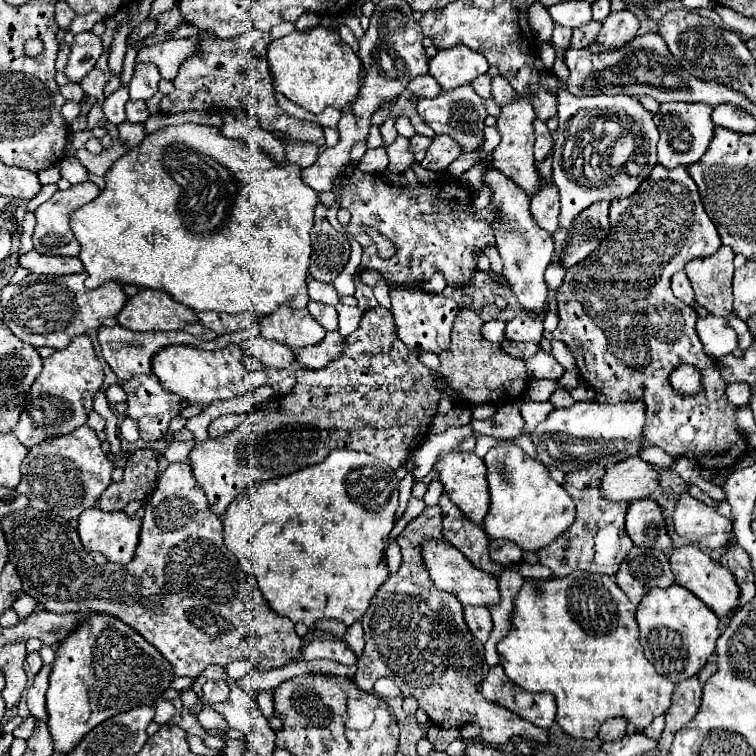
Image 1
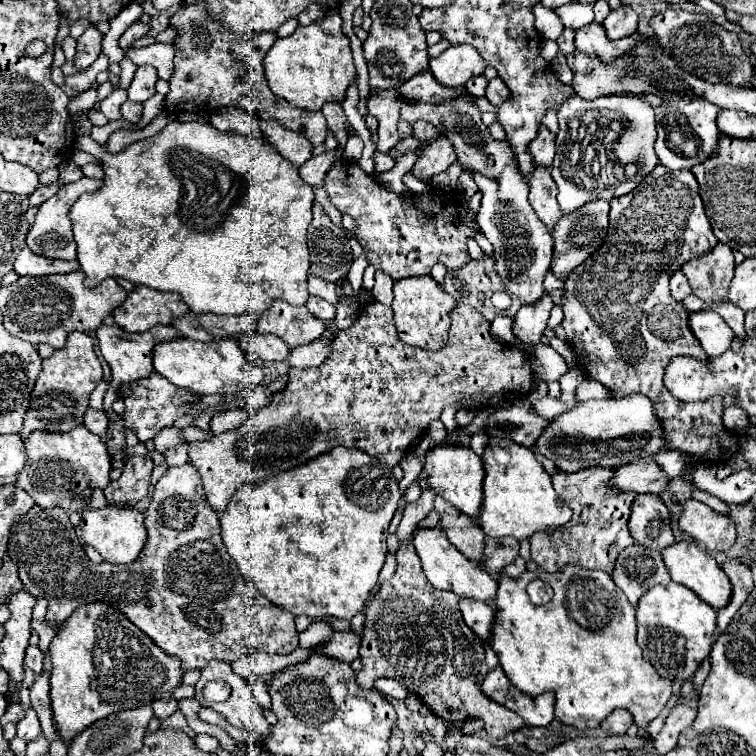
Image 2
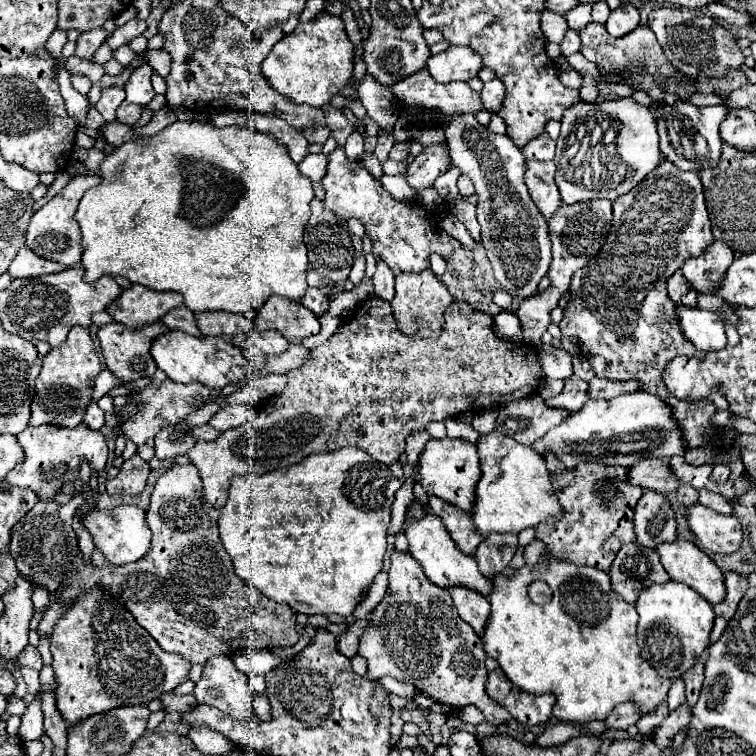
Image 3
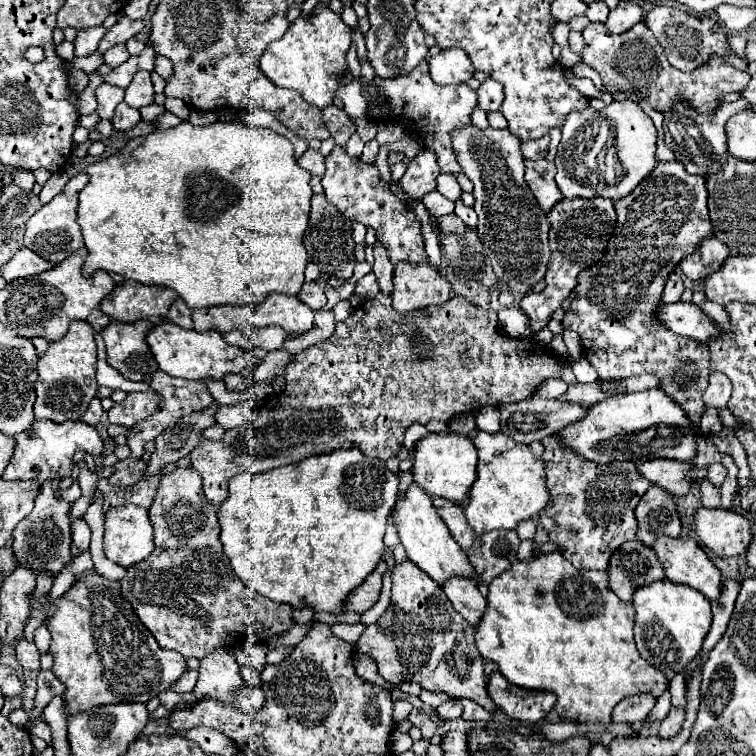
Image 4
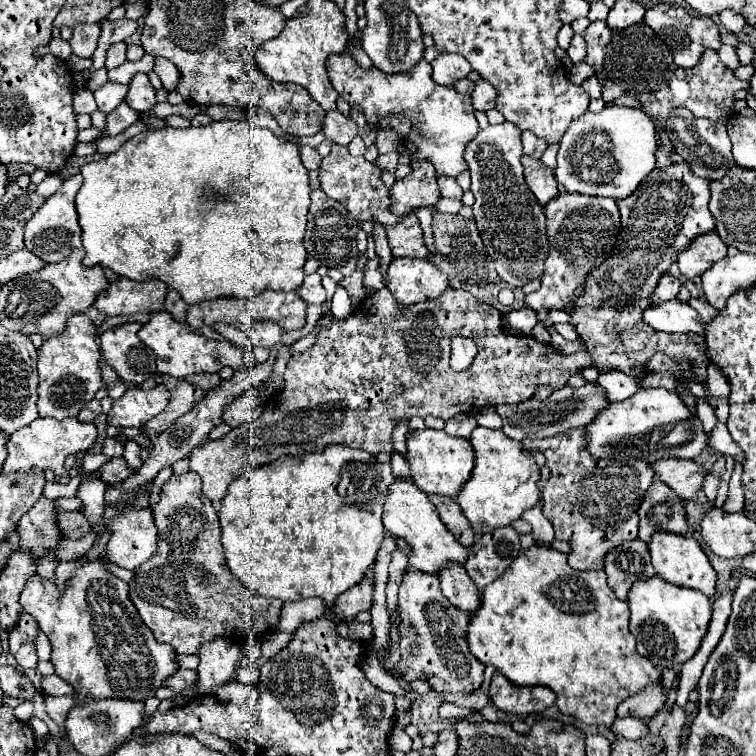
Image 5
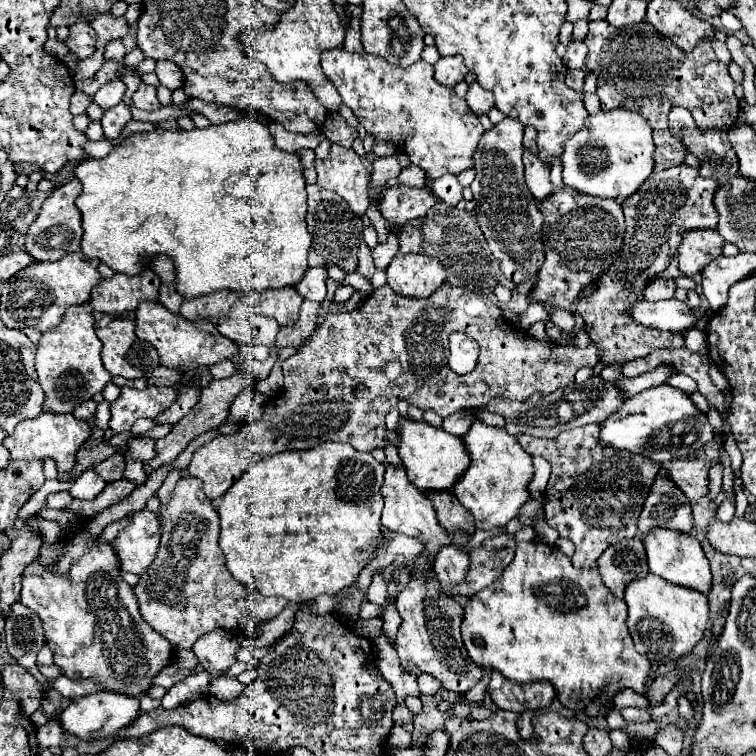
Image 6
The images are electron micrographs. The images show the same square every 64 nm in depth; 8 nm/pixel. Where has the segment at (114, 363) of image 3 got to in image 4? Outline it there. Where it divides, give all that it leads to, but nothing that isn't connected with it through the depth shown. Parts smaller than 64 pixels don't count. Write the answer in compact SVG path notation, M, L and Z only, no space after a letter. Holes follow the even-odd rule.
M150 320L136 324L112 322L102 330L106 362L128 380L140 382L156 372L156 360L146 344L146 334L152 326Z

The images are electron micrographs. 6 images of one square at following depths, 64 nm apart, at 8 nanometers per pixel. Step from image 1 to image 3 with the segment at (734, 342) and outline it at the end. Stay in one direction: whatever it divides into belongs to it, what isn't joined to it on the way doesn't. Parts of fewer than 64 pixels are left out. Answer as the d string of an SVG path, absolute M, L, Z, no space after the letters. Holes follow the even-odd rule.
M680 304L678 318L682 332L698 350L716 352L726 346L726 330L720 316L702 308L688 308Z

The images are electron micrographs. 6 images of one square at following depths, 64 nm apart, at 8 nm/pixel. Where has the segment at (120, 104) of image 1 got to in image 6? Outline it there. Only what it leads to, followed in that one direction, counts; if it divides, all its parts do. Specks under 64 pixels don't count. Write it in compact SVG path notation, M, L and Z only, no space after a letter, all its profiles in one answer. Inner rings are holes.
M114 78L114 80L106 82L106 84L92 96L92 100L94 100L102 110L108 110L108 108L112 108L112 106L116 106L116 104L122 102L124 92L126 92L126 84L124 84L120 78Z

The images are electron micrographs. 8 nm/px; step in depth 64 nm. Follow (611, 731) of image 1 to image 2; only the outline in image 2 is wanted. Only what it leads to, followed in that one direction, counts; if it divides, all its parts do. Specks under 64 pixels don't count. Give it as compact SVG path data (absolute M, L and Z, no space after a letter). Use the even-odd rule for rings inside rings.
M616 710L616 712L612 712L604 722L602 722L602 730L604 730L604 734L608 734L608 736L622 736L622 734L626 734L626 730L630 728L630 724L632 724L632 716L630 716L630 712L626 712L626 710Z

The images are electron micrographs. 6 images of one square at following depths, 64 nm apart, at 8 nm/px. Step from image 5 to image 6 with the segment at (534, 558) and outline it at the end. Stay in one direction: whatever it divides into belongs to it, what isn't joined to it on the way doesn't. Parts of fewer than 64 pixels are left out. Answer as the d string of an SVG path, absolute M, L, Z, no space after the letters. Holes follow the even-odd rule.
M518 542L518 548L516 548L516 556L514 560L510 562L510 566L504 570L504 576L500 576L492 586L484 588L482 592L474 594L468 602L466 602L466 616L464 616L464 622L462 622L462 638L464 638L464 646L468 650L468 654L472 656L472 660L476 664L480 664L482 668L494 668L498 672L502 672L508 680L512 682L518 682L518 684L526 684L526 682L550 682L560 698L560 704L576 714L584 714L588 718L606 718L606 714L614 708L614 696L624 690L624 688L630 688L634 692L644 692L644 686L646 686L646 680L650 676L650 670L652 670L652 664L646 656L640 656L636 650L634 650L634 642L632 642L632 636L626 628L626 616L628 616L628 610L626 610L626 604L624 600L616 598L602 582L600 578L600 572L598 570L576 570L570 562L570 558L566 554L562 554L558 548L554 546L548 546L544 542Z

